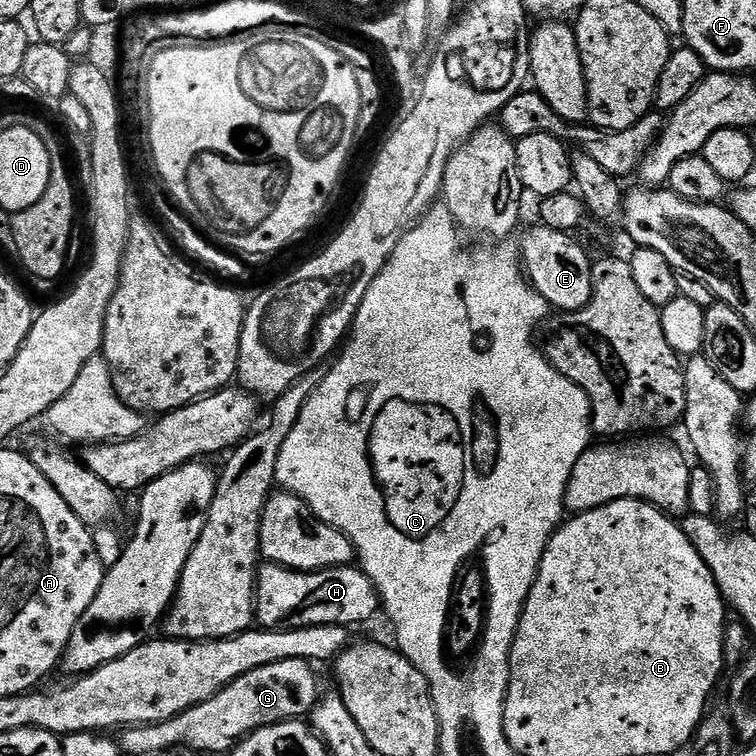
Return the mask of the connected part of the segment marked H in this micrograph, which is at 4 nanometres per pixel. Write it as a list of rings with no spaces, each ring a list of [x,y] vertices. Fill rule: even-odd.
[[[265,563],[256,574],[256,615],[260,628],[309,628],[323,624],[364,624],[381,611],[374,582],[359,567],[299,572]]]

